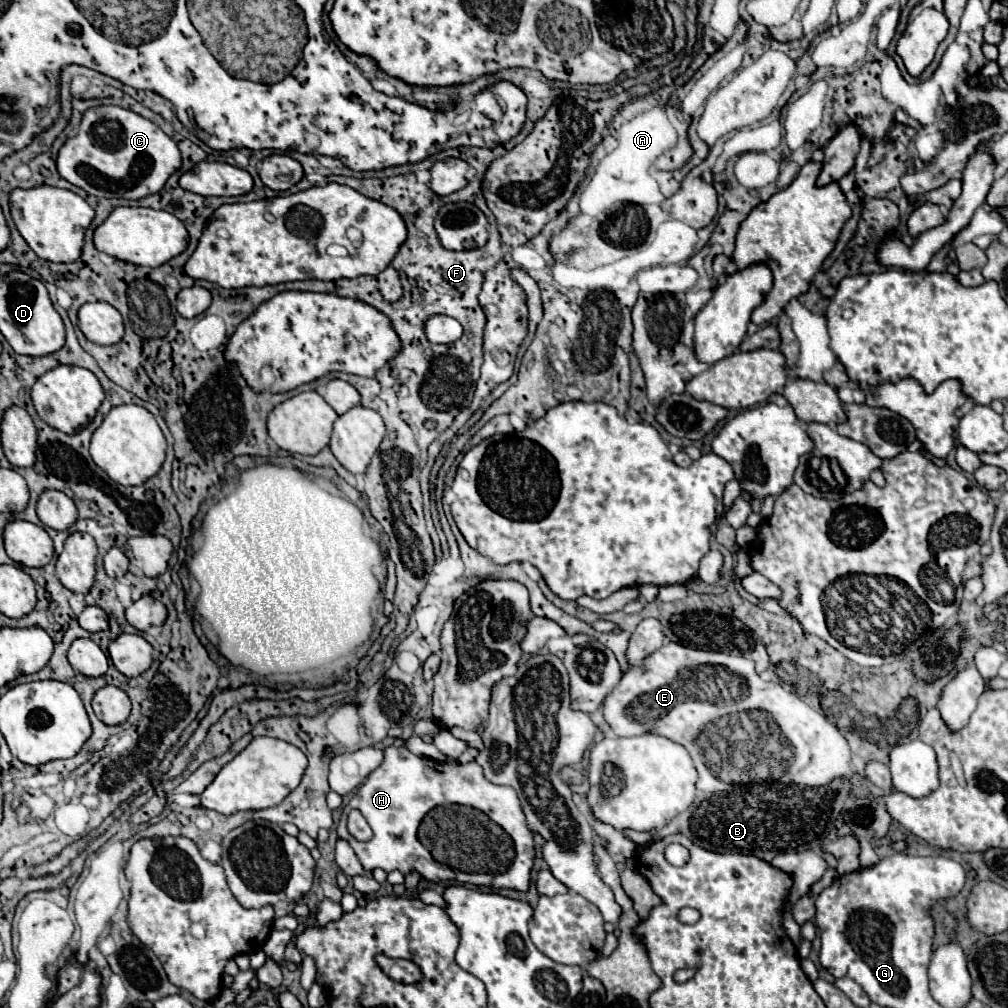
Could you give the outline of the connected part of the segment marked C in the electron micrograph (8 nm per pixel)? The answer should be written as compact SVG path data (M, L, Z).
M119 106L89 108L83 114L77 136L69 138L57 156L59 174L97 198L141 200L159 192L179 168L181 154L177 144L151 120Z

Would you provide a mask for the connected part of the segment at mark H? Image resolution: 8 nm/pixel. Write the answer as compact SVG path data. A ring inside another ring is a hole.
M397 746L385 748L383 754L383 764L373 770L365 784L353 794L343 808L337 826L337 836L349 842L367 872L383 868L385 872L399 870L401 874L409 874L415 870L427 882L491 886L519 892L529 890L535 860L535 832L525 824L525 814L519 808L519 798L513 788L485 780L483 768L477 762L437 762L415 756L407 748ZM463 804L471 808L465 808ZM351 810L359 810L369 822L373 830L369 842L357 842L347 832L345 822ZM427 812L429 816L425 816Z

